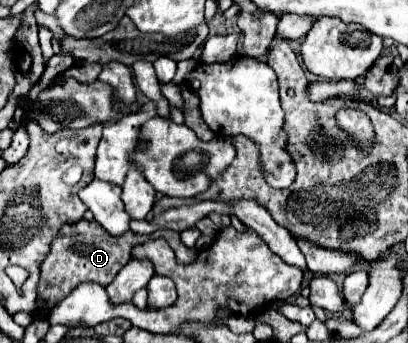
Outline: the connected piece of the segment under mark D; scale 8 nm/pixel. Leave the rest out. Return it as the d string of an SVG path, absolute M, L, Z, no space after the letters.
M79 220L77 224L63 226L57 234L57 238L51 244L51 252L47 254L45 262L41 264L41 282L39 282L39 294L47 300L43 310L53 310L53 306L69 296L69 292L81 284L81 282L97 282L101 286L107 286L113 282L117 272L129 262L133 246L153 239L150 235L137 236L131 230L121 236L109 236L105 230L95 222Z

